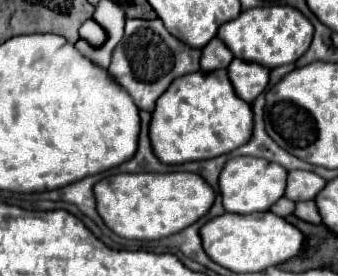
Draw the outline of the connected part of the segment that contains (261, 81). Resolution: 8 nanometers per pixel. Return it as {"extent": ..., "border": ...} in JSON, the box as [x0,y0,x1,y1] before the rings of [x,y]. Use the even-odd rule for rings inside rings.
{"extent":[228,59,270,103],"border":[[[234,59],[228,67],[230,81],[236,89],[236,95],[246,103],[252,103],[270,81],[270,71],[258,63],[246,63],[242,59]]]}

